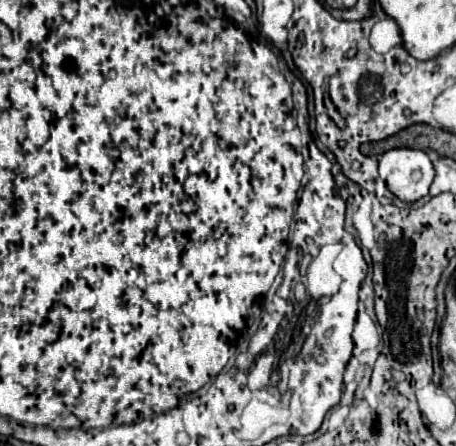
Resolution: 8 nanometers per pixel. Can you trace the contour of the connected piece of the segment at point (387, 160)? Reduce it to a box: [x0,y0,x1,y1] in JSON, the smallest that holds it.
[380,149,434,203]

